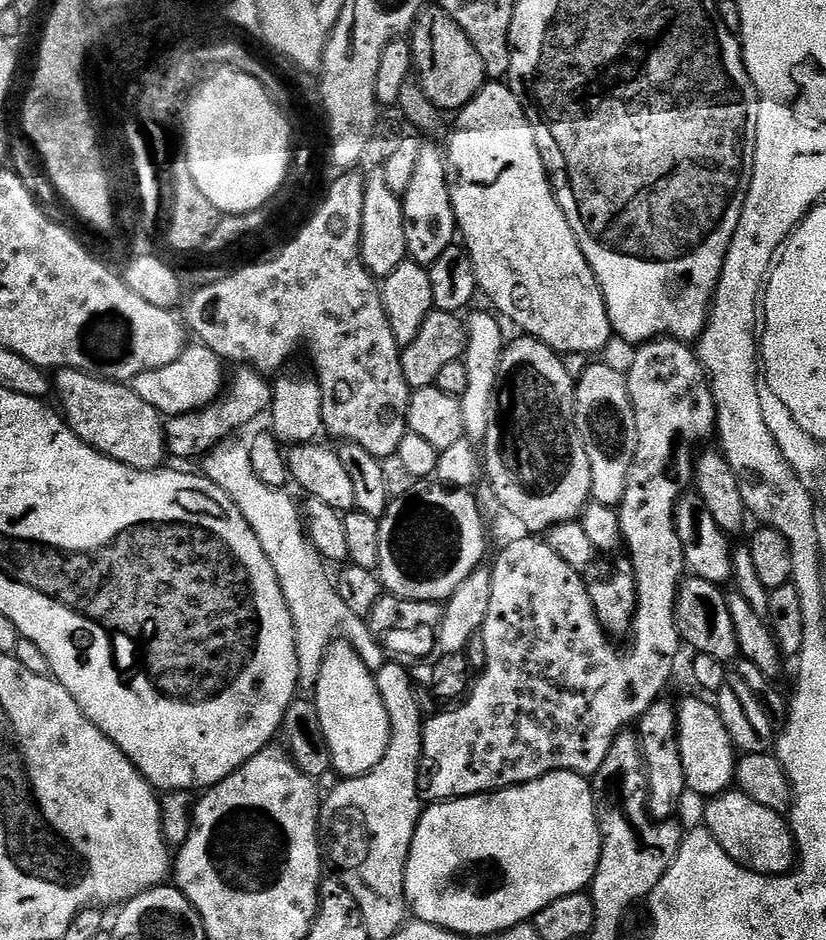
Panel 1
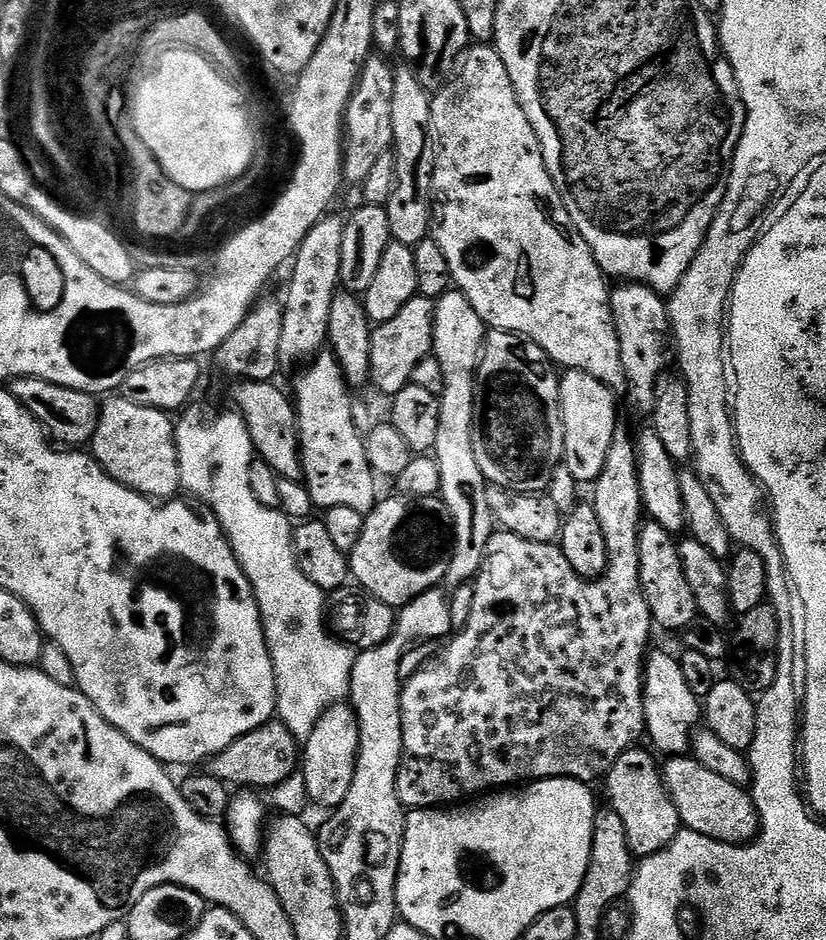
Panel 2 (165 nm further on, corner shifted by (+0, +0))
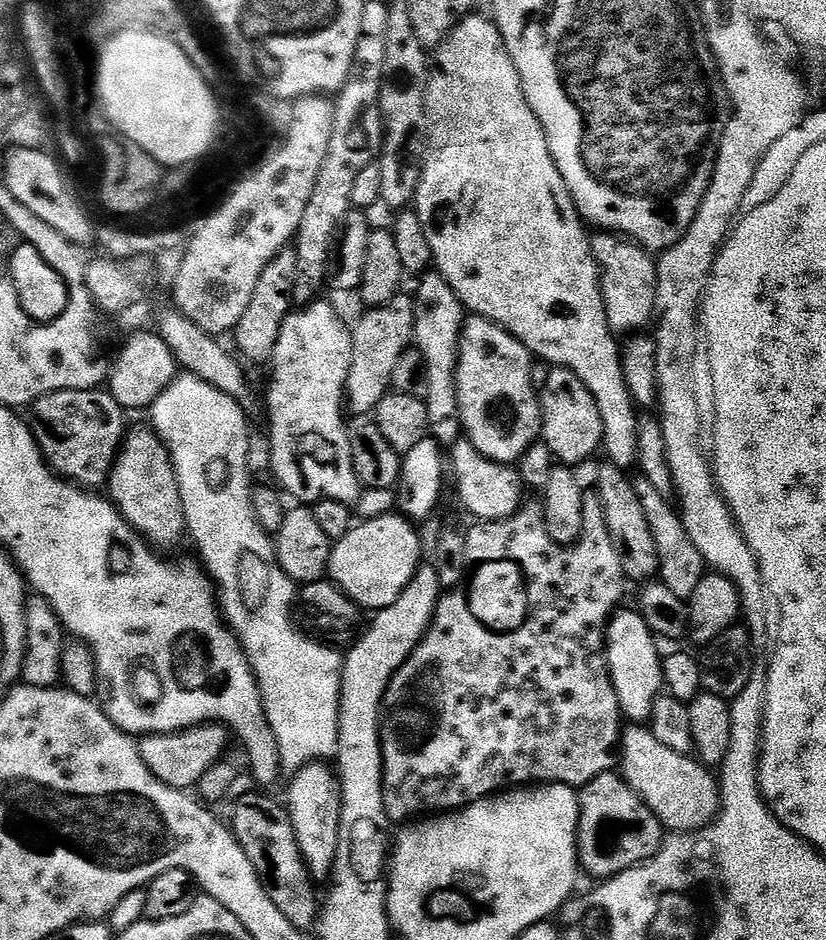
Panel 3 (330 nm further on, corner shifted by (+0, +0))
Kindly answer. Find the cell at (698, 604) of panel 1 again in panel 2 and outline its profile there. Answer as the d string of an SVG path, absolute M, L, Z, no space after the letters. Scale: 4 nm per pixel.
M645 523L640 529L638 538L638 566L640 567L640 588L643 590L644 600L647 602L649 610L651 610L653 623L659 629L661 627L670 632L676 631L675 633L689 629L694 624L693 621L697 620L698 613L690 584L686 580L686 576L682 574L680 552L673 533L666 531L661 524Z

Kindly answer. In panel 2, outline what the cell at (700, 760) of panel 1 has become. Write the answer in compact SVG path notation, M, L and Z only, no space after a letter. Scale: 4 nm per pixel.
M649 651L644 661L644 727L647 739L652 739L651 747L657 753L665 752L663 755L668 758L685 755L692 743L692 733L701 720L701 697L690 690L679 659L668 652Z

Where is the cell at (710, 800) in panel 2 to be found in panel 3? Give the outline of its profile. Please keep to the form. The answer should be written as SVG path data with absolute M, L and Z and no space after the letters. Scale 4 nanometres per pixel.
M625 727L618 752L622 757L622 764L624 760L624 768L622 767L624 781L644 799L644 805L659 818L660 823L669 833L696 832L699 828L704 828L712 823L716 815L720 813L720 785L717 777L713 773L711 776L708 773L711 771L701 764L699 759L678 754L674 750L670 750L670 746L662 746L662 742L658 742L658 738L654 738L651 727Z

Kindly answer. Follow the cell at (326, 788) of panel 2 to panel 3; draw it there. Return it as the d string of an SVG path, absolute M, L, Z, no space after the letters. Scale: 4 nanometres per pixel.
M324 762L307 764L301 772L291 777L289 784L292 785L288 788L288 800L286 799L288 816L292 819L302 858L316 882L327 881L331 877L340 837L340 778L328 767Z

